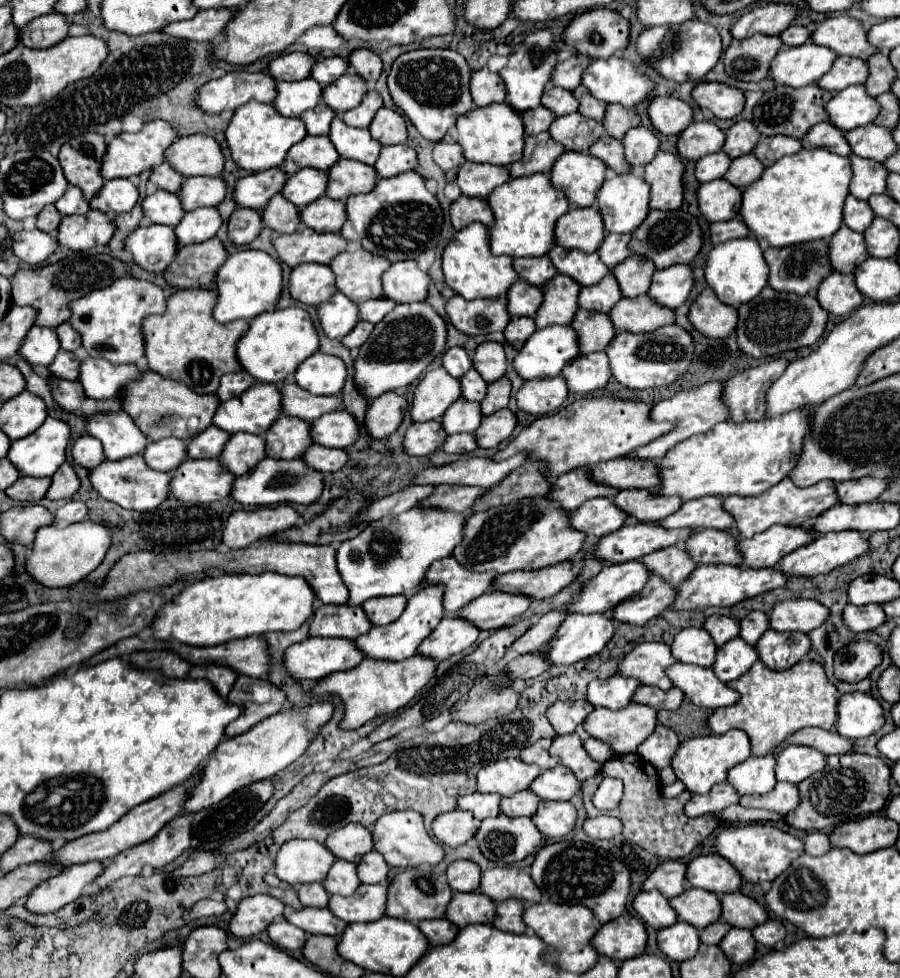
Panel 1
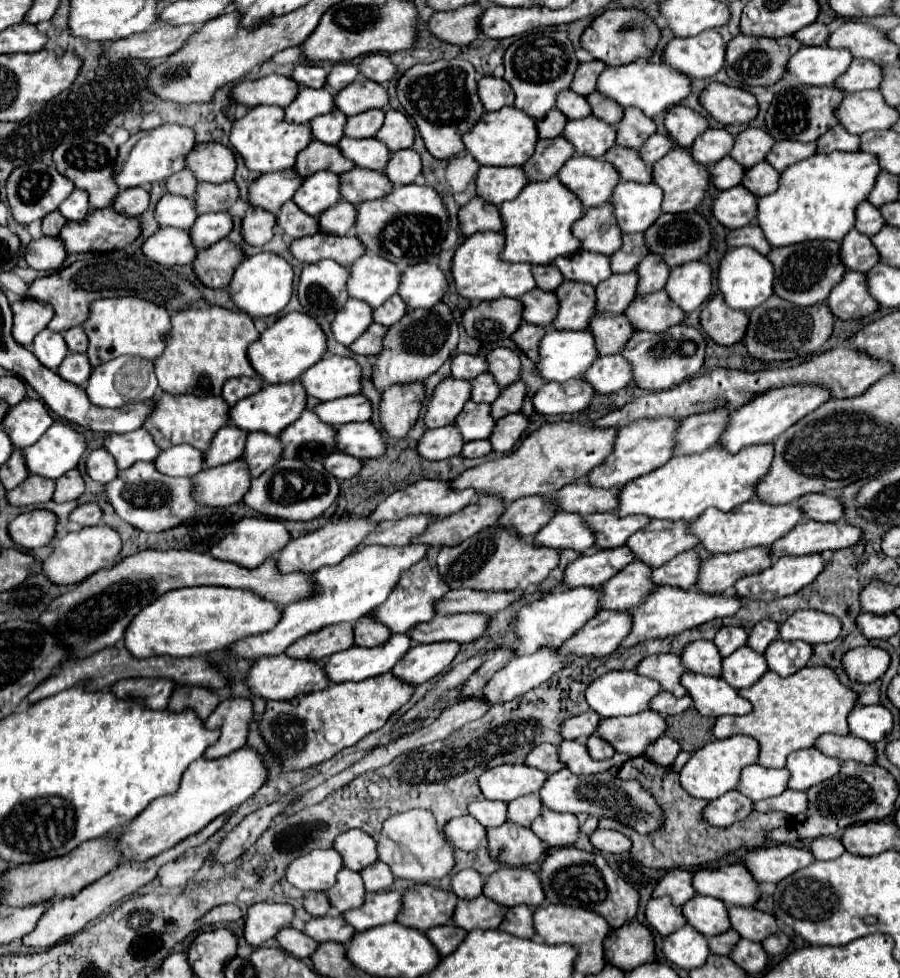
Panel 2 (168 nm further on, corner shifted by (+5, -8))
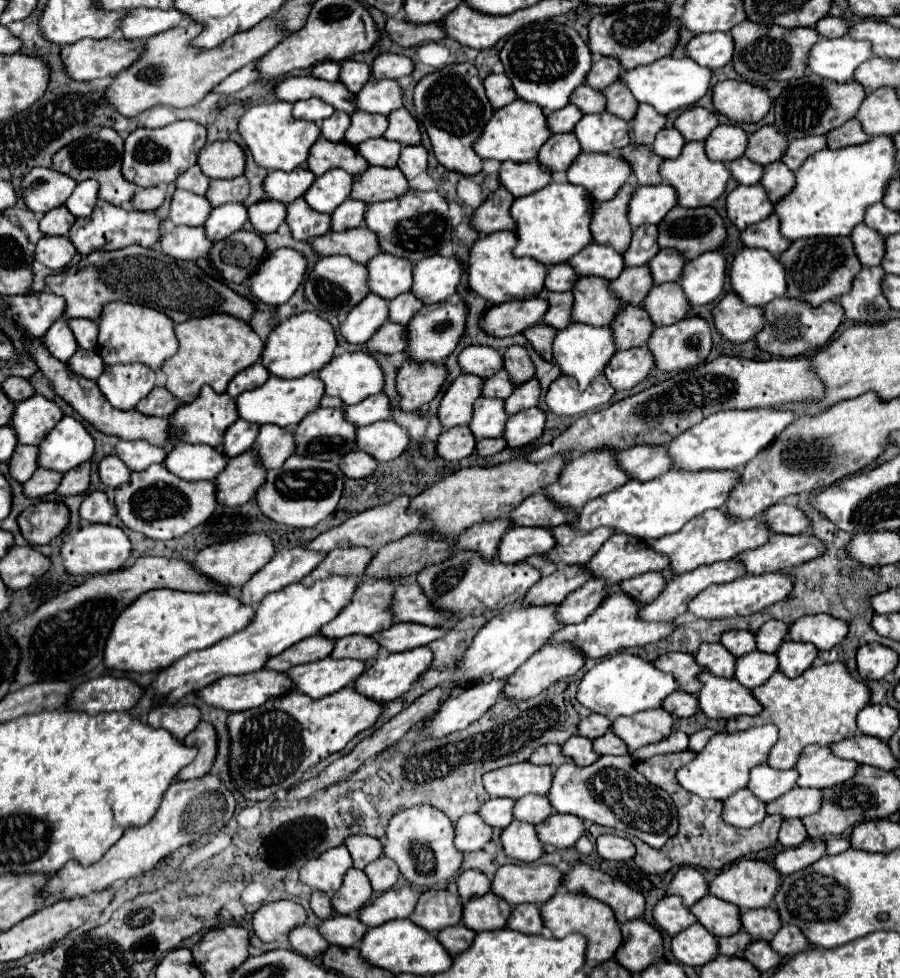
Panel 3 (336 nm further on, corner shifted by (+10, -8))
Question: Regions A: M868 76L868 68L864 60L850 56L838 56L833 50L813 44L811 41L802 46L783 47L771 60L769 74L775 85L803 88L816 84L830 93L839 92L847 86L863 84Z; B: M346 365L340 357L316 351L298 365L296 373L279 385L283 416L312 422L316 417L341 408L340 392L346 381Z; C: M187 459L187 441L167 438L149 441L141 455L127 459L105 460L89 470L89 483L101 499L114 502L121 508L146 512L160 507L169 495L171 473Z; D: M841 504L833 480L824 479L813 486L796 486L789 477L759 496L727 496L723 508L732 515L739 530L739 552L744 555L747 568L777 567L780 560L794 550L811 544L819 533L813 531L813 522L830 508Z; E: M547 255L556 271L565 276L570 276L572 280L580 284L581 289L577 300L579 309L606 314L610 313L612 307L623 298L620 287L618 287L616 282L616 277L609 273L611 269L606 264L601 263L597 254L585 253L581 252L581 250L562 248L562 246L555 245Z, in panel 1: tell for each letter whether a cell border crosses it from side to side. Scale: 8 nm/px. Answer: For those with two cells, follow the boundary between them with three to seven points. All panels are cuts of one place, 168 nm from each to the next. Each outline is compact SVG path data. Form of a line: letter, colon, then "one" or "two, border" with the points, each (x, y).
A: two, border (837, 55), (830, 67), (815, 83)
B: two, border (291, 378), (309, 393), (316, 395), (339, 394)
C: two, border (142, 455), (143, 461), (150, 467), (170, 473)
D: two, border (811, 526), (809, 524), (774, 523), (750, 537), (741, 537)
E: two, border (609, 273), (600, 281), (581, 287)

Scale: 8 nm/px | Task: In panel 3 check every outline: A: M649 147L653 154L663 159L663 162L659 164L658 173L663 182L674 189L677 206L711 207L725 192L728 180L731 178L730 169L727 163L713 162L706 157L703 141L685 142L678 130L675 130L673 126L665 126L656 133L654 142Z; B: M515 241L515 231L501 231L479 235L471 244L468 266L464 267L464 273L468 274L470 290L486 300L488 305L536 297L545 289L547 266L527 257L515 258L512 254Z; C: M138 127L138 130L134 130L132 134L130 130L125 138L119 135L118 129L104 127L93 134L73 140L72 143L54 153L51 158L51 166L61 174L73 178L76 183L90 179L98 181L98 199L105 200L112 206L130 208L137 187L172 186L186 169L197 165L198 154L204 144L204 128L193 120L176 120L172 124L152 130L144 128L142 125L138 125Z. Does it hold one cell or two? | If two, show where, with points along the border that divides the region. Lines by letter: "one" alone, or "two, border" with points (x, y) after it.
A: two, border (685, 142), (677, 156), (663, 159)
B: one
C: two, border (124, 138), (120, 171), (126, 179), (137, 186)

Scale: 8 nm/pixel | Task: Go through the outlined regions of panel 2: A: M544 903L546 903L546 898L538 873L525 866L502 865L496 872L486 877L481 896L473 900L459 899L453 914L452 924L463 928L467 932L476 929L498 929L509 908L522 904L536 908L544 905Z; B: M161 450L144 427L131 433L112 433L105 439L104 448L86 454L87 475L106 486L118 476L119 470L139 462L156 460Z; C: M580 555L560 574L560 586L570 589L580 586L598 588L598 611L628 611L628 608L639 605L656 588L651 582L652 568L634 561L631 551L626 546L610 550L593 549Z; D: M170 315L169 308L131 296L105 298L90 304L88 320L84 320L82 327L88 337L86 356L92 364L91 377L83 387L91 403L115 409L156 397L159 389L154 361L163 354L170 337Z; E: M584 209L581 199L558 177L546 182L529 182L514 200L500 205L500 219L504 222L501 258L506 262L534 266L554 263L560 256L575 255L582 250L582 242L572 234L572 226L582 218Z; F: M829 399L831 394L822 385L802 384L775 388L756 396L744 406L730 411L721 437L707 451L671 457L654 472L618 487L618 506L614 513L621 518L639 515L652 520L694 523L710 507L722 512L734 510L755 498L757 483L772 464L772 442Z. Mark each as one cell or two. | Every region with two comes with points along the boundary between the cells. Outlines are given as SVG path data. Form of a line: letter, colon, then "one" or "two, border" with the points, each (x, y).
A: two, border (483, 895), (496, 900), (509, 907)
B: two, border (104, 449), (114, 458), (118, 470)
C: two, border (633, 561), (620, 568), (597, 587)
D: two, border (153, 361), (138, 355), (124, 354), (115, 356), (104, 363), (92, 367)
E: one
F: two, border (771, 443), (742, 447), (736, 453), (729, 453), (716, 445)

